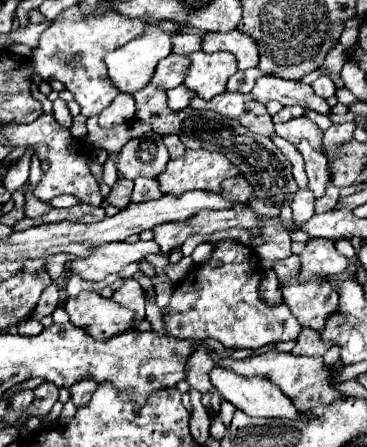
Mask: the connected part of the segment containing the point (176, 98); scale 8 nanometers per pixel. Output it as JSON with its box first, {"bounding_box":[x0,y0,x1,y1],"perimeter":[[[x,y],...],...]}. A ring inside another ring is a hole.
{"bounding_box":[166,84,194,110],"perimeter":[[[182,84],[176,86],[174,90],[168,90],[166,94],[168,94],[168,106],[170,106],[172,110],[180,110],[180,108],[188,106],[188,100],[194,96],[194,92],[188,90],[188,88],[184,88]]]}

